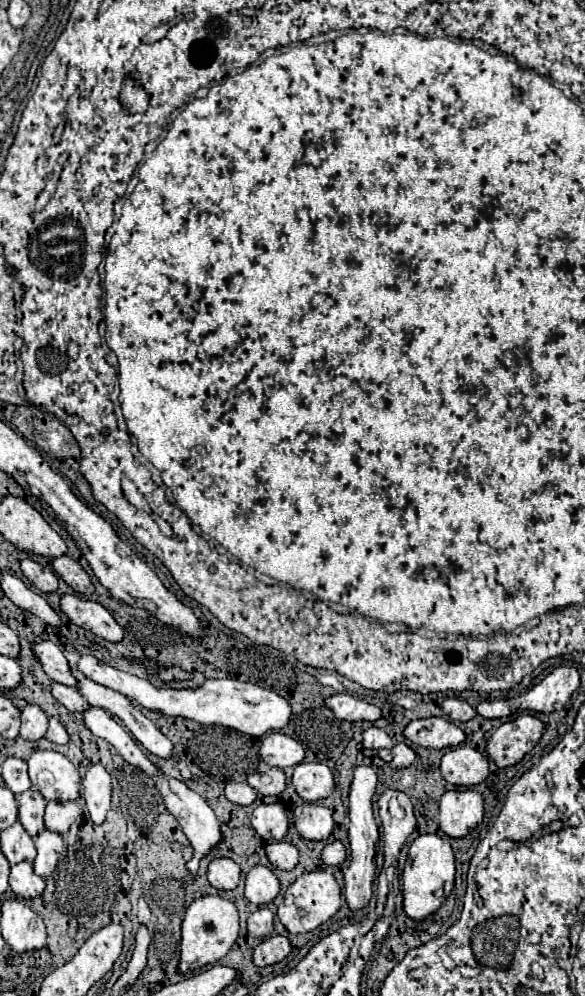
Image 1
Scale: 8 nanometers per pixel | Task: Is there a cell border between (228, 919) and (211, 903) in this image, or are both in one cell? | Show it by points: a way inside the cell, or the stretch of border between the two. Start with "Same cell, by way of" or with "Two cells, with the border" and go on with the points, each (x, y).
Same cell, by way of (216, 916)

